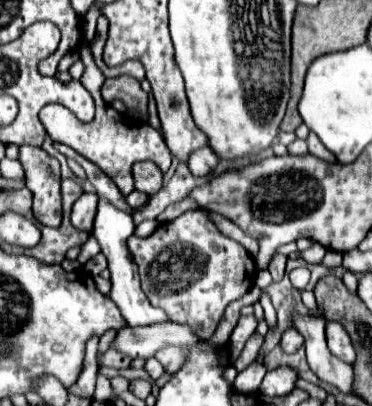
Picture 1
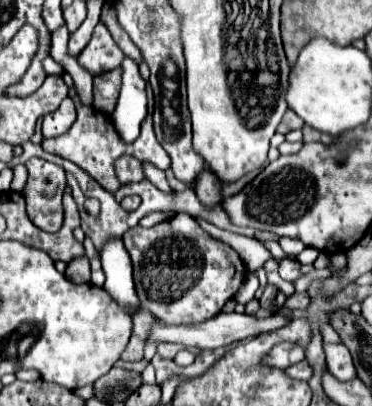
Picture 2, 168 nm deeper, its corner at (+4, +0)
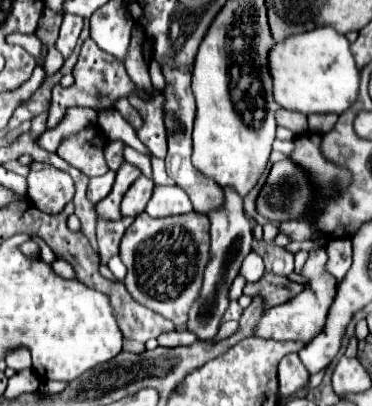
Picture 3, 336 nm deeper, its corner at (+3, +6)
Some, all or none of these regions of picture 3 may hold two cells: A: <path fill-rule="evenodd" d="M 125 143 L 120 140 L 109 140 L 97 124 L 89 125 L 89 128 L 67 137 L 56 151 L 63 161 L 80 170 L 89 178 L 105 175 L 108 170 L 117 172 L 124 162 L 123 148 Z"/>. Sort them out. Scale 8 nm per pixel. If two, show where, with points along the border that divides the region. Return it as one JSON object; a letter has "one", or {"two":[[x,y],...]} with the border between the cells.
{"A":{"two":[[109,140],[103,149],[103,156],[109,169]]}}

